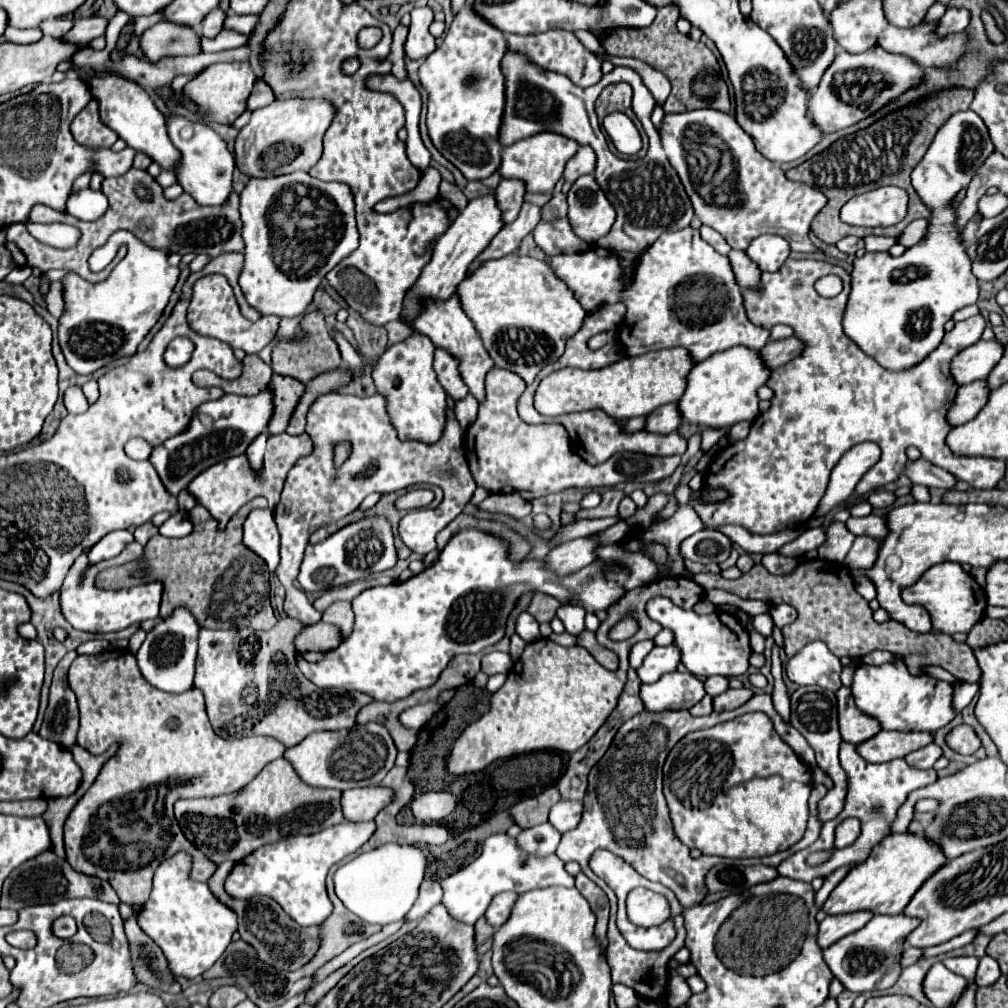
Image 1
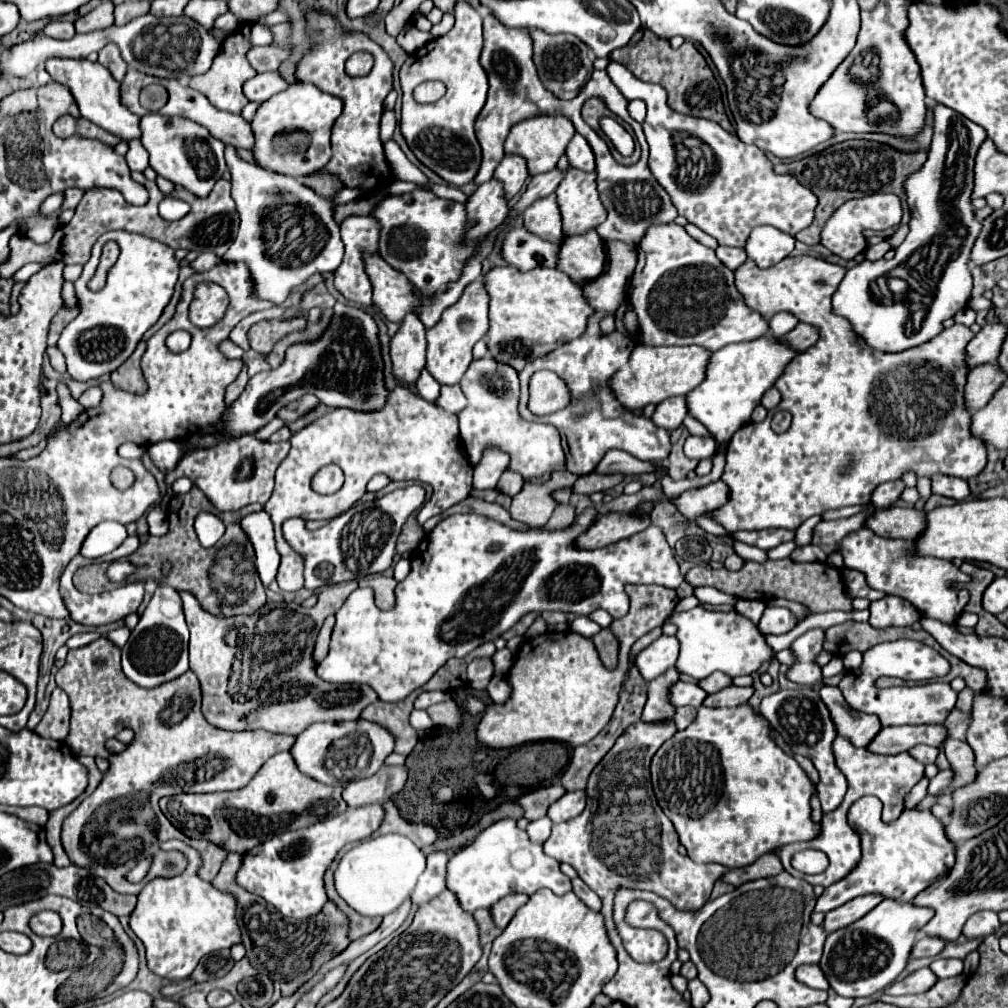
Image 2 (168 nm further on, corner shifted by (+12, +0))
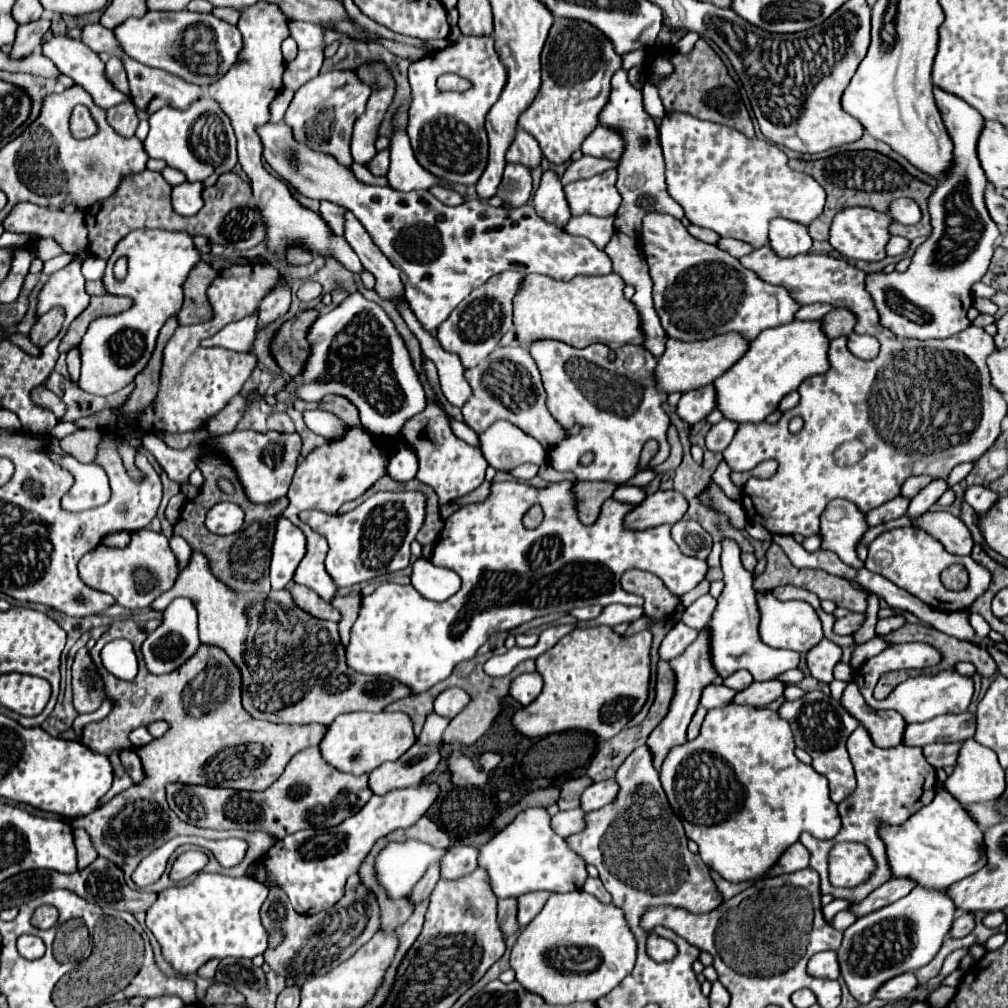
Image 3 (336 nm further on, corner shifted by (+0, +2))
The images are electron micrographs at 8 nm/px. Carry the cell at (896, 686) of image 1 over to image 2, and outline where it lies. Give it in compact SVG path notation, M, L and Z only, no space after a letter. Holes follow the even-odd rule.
M875 645L863 653L863 663L857 669L845 673L839 689L845 701L863 713L873 713L881 719L883 727L889 725L923 725L923 723L943 723L957 701L957 691L949 683L925 683L913 687L889 687L877 689L875 679L885 675L885 665L881 665L881 645Z

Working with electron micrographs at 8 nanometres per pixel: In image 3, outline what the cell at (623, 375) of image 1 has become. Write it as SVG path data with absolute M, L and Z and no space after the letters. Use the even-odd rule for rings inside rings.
M717 335L715 339L707 339L707 341L693 341L693 343L685 343L685 341L675 341L675 339L667 339L665 345L665 353L659 357L659 363L653 371L655 375L655 387L661 393L687 393L691 389L701 389L709 383L713 383L719 375L723 375L745 351L747 351L745 339L741 339L741 335Z

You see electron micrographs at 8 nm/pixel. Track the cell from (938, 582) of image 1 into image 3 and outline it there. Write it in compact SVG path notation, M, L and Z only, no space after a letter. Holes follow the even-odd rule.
M899 527L899 529L891 529L891 531L881 533L869 545L869 557L865 561L865 569L873 571L877 575L883 575L885 579L895 583L897 587L919 597L929 607L941 609L941 611L967 609L977 597L981 597L981 593L985 593L985 589L989 587L989 581L991 581L991 573L985 567L981 567L979 563L975 563L971 557L957 557L957 555L947 553L939 541L935 541L933 537L925 535L925 531L915 529L915 527ZM953 563L965 565L965 569L969 573L969 587L965 591L957 591L957 593L949 591L943 587L943 583L939 579L941 571Z

